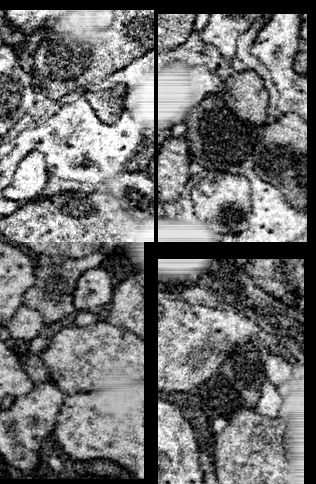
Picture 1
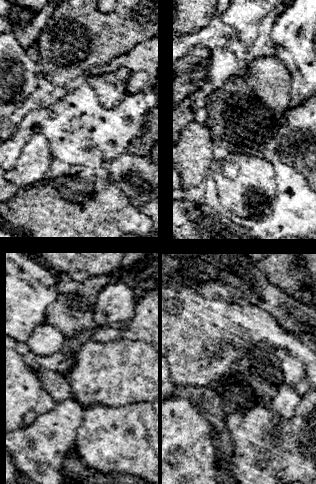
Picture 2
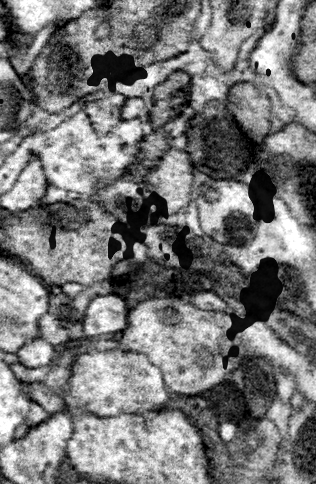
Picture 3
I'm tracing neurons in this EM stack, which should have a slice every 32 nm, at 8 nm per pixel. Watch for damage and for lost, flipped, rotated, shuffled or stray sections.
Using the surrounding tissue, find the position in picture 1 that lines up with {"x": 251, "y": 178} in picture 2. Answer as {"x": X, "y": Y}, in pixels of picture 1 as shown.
{"x": 227, "y": 195}

